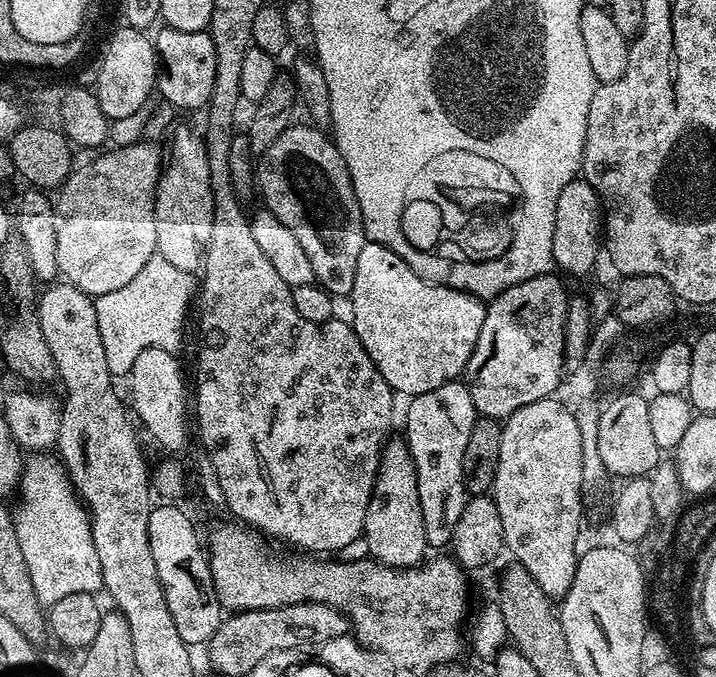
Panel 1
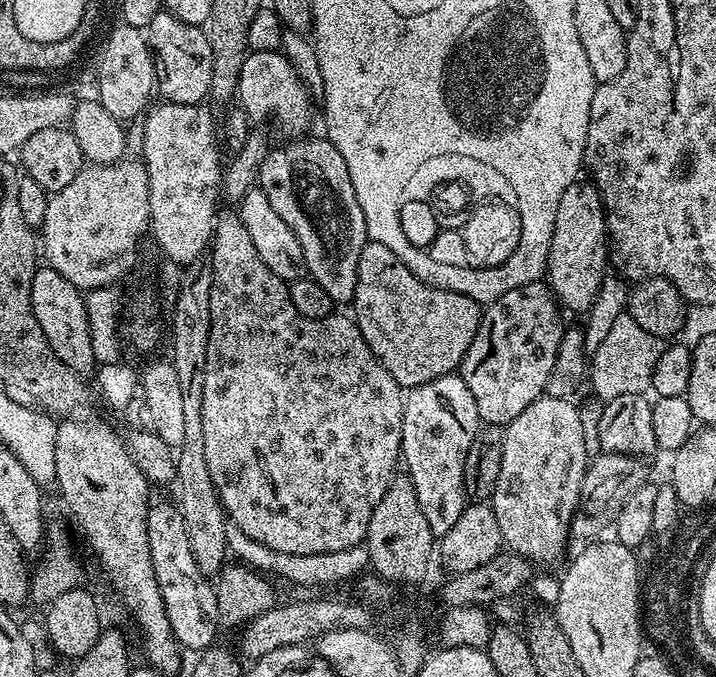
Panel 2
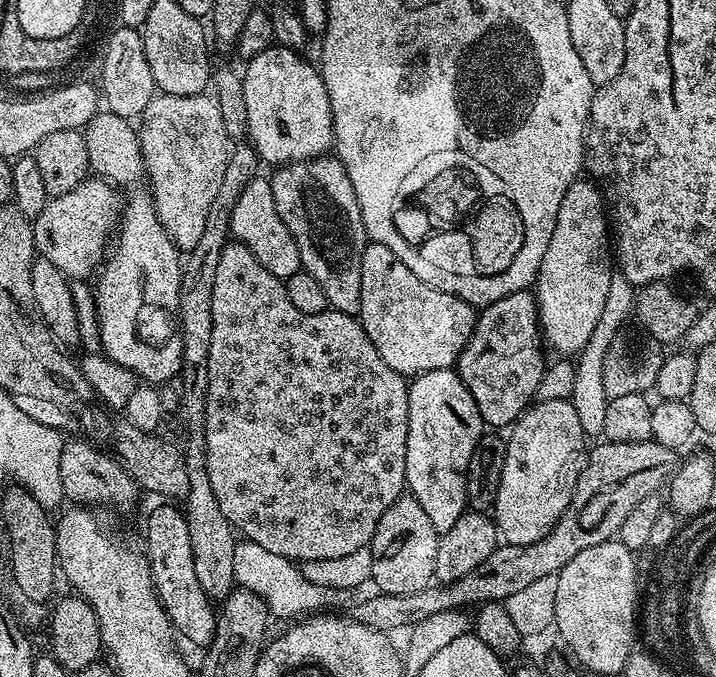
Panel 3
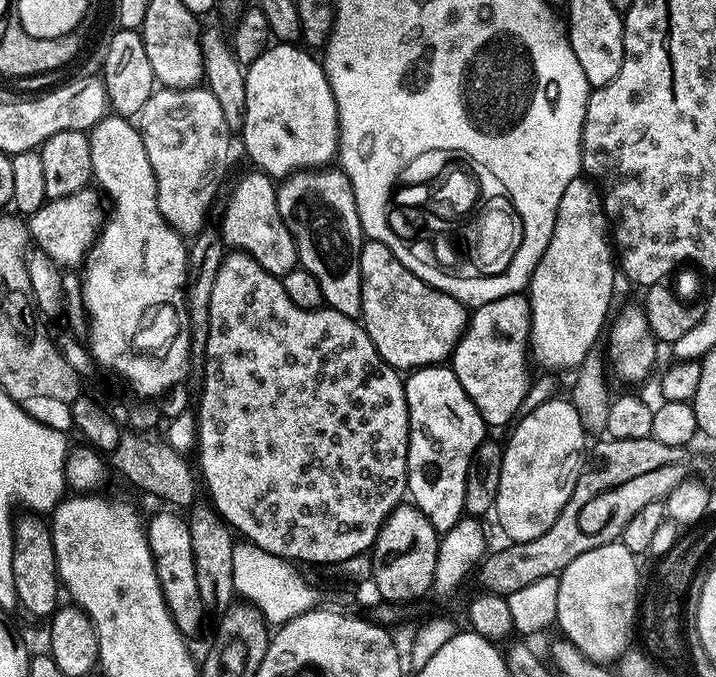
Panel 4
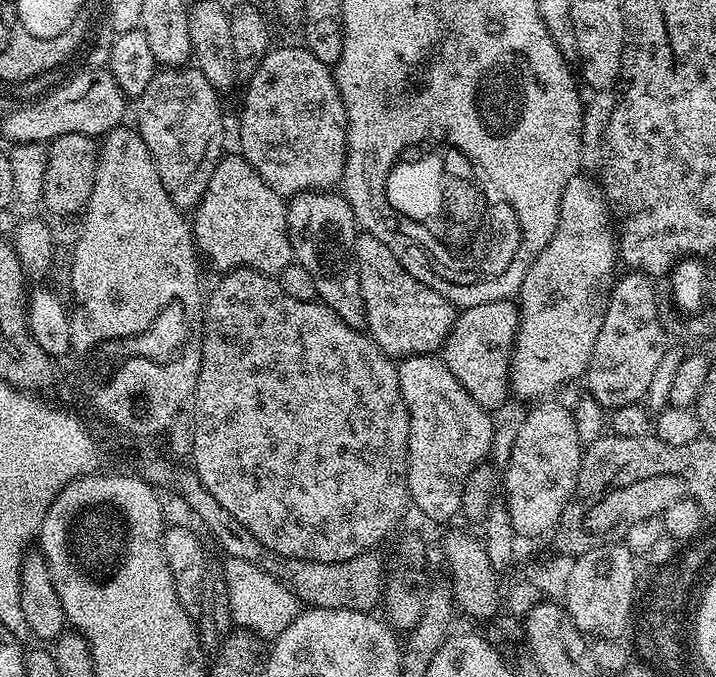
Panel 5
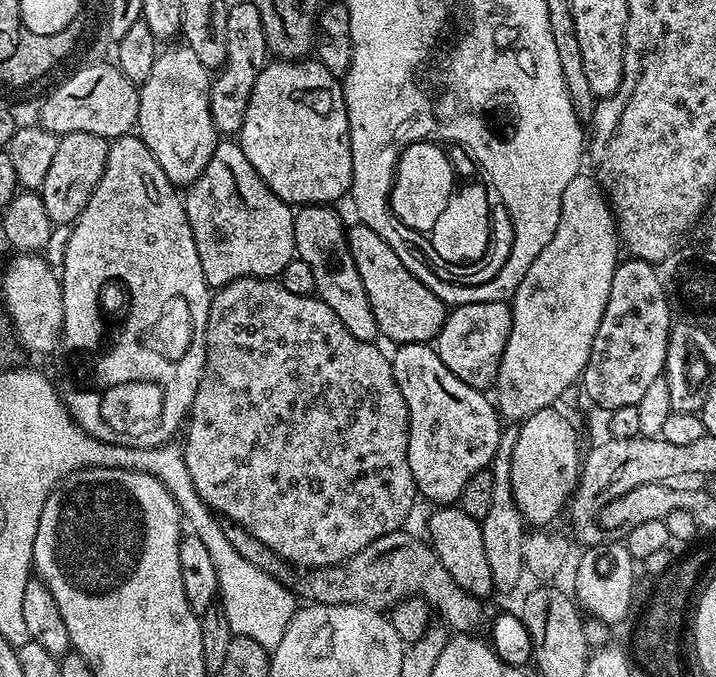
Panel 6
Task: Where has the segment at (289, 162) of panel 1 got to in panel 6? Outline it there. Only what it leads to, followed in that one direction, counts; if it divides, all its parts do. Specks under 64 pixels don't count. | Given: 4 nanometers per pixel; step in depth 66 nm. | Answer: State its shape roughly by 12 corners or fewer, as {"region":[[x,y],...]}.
{"region":[[323,204],[294,215],[316,295],[362,342],[380,336],[346,223]]}

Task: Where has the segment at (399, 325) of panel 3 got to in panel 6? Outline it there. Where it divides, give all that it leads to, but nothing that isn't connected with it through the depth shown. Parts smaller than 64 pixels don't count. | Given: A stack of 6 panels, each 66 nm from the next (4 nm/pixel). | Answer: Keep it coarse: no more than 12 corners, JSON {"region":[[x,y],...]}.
{"region":[[356,222],[350,258],[393,345],[435,341],[444,301]]}

